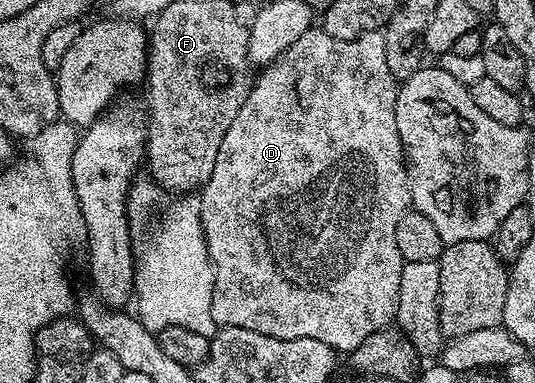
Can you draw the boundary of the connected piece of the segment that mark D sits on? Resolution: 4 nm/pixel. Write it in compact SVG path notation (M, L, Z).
M311 29L300 33L292 45L276 62L261 72L262 75L253 80L248 97L244 105L240 105L240 113L232 120L232 125L228 133L224 133L224 141L220 141L220 153L216 153L216 165L212 165L212 177L200 188L200 217L202 218L202 228L206 234L206 244L208 245L208 257L214 266L214 288L212 289L212 317L218 322L219 328L235 327L236 329L252 329L256 333L264 333L268 337L280 337L281 339L295 339L296 337L312 337L312 341L324 341L324 345L333 347L335 352L349 353L355 351L364 341L364 337L372 337L372 333L382 331L385 327L391 326L395 322L398 313L398 302L400 301L400 273L404 260L400 257L400 249L396 249L396 225L400 222L400 217L404 217L406 211L411 210L410 201L410 178L406 172L406 160L402 153L402 142L400 133L396 129L396 109L390 103L390 87L396 82L392 69L388 69L388 57L384 54L384 37L382 31L364 32L355 40L340 41L330 37L328 33L321 29Z

